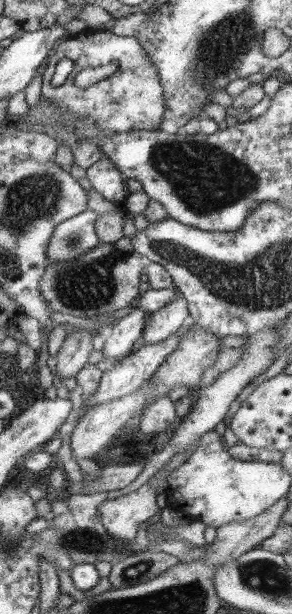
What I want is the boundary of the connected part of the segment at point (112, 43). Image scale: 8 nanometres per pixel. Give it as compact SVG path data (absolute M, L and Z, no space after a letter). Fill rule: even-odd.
M87 28L73 38L55 48L56 52L47 59L47 69L43 74L41 96L59 105L60 113L69 118L89 119L104 131L127 132L132 130L159 129L164 113L163 86L157 75L157 67L151 65L151 59L136 37L118 36L110 31ZM63 58L71 59L75 72L61 86L51 85L56 64ZM119 63L120 70L113 76L101 79L87 89L81 89L73 83L74 74L87 67L99 67Z

